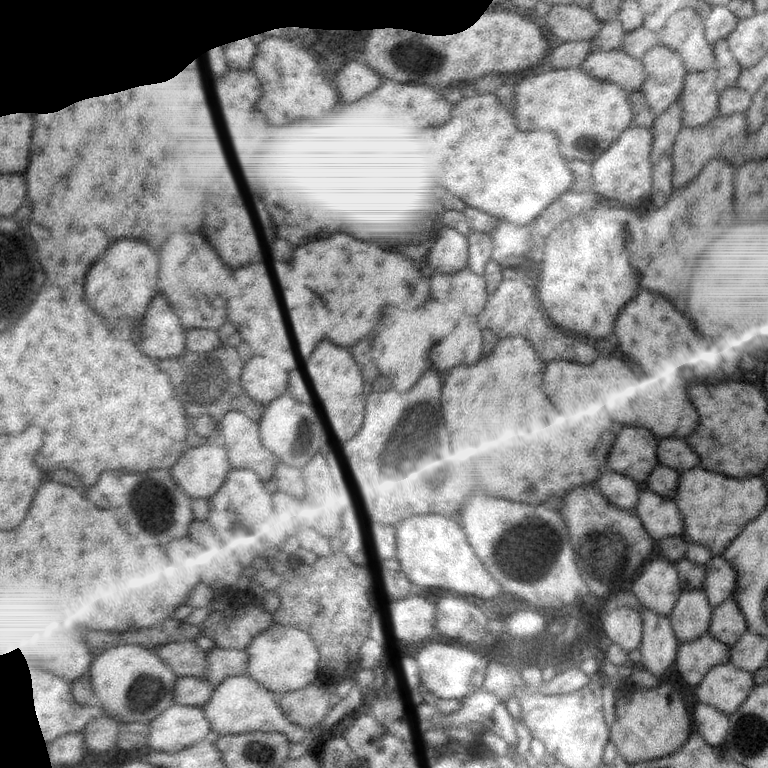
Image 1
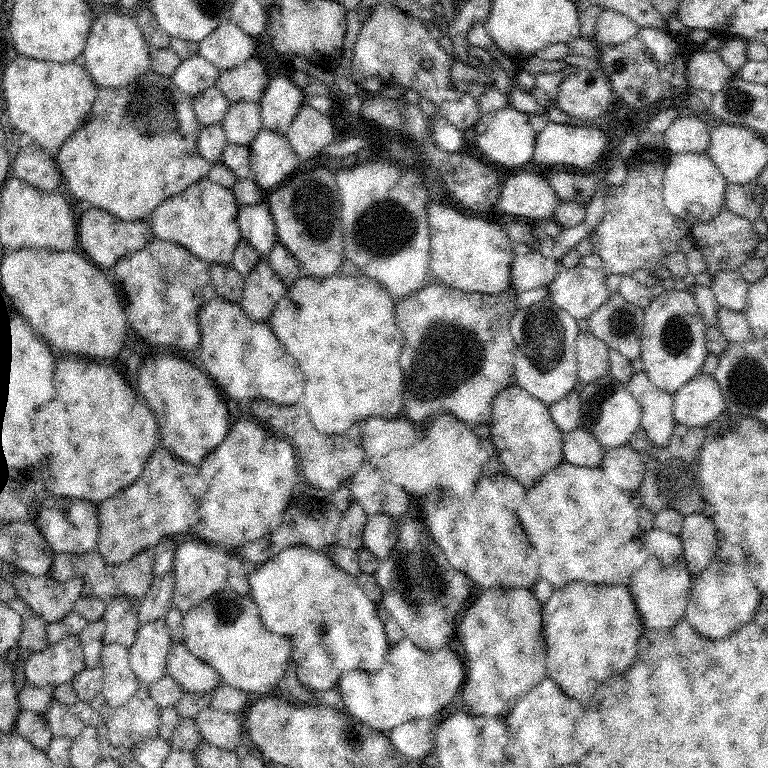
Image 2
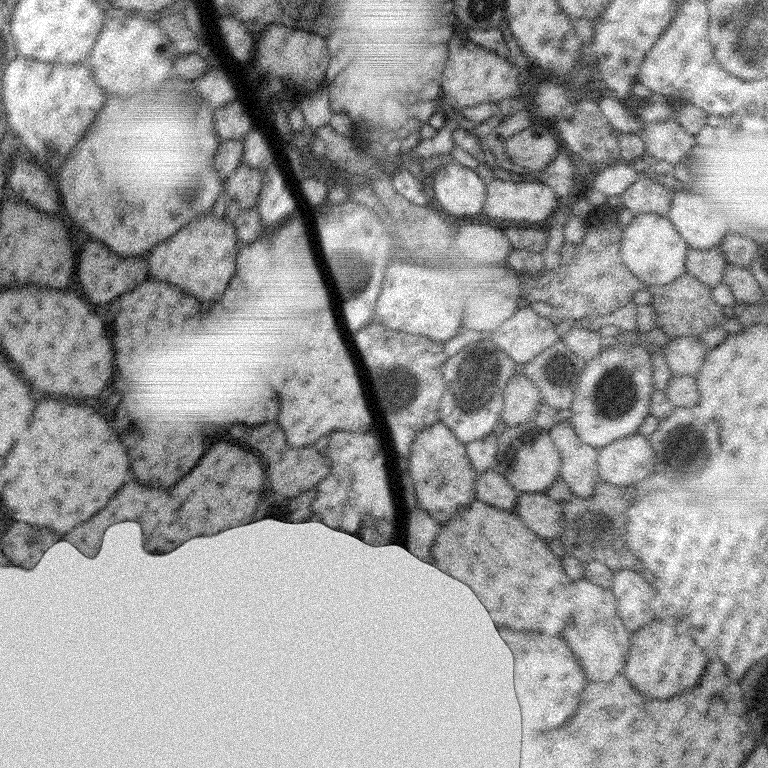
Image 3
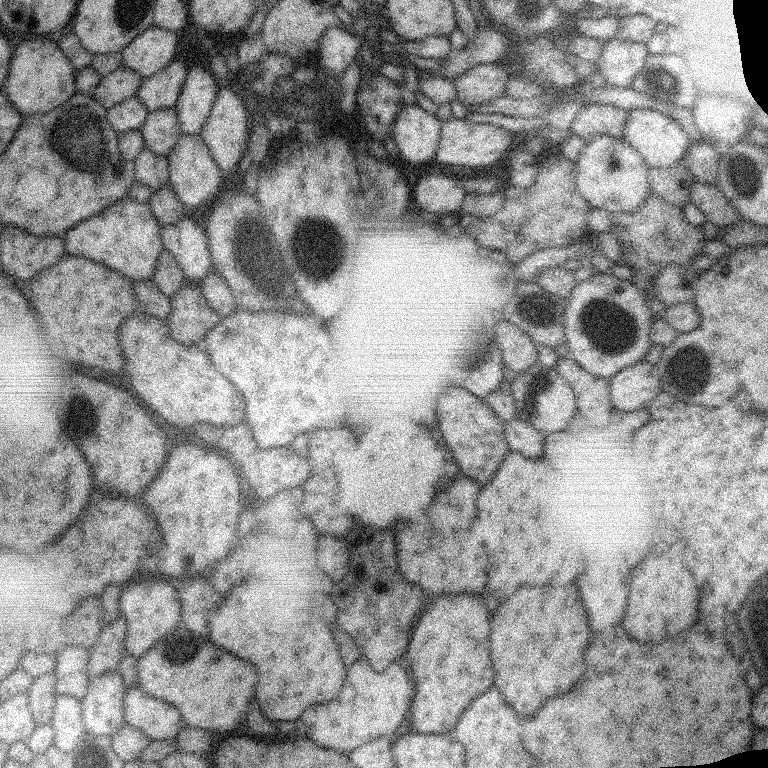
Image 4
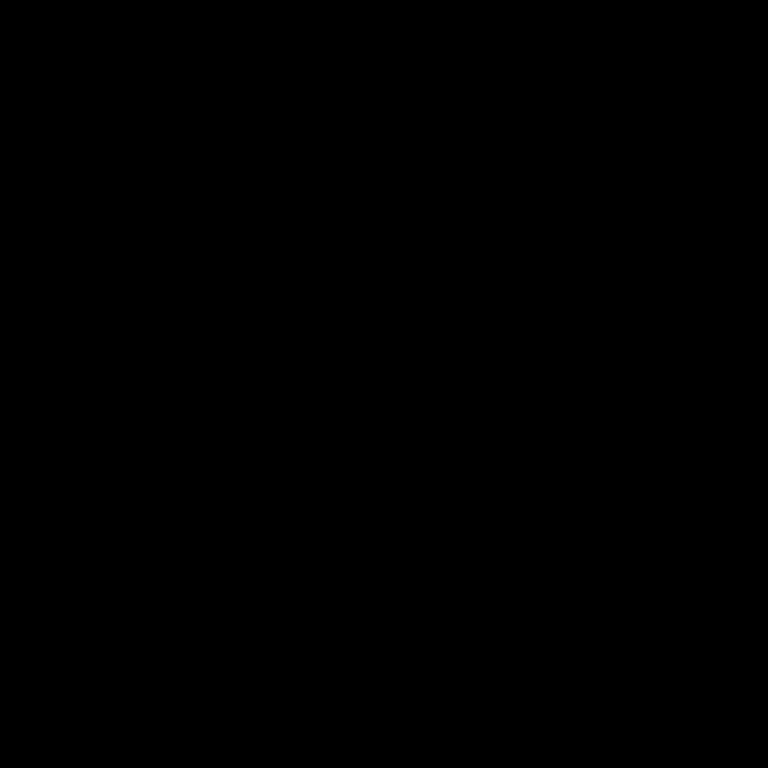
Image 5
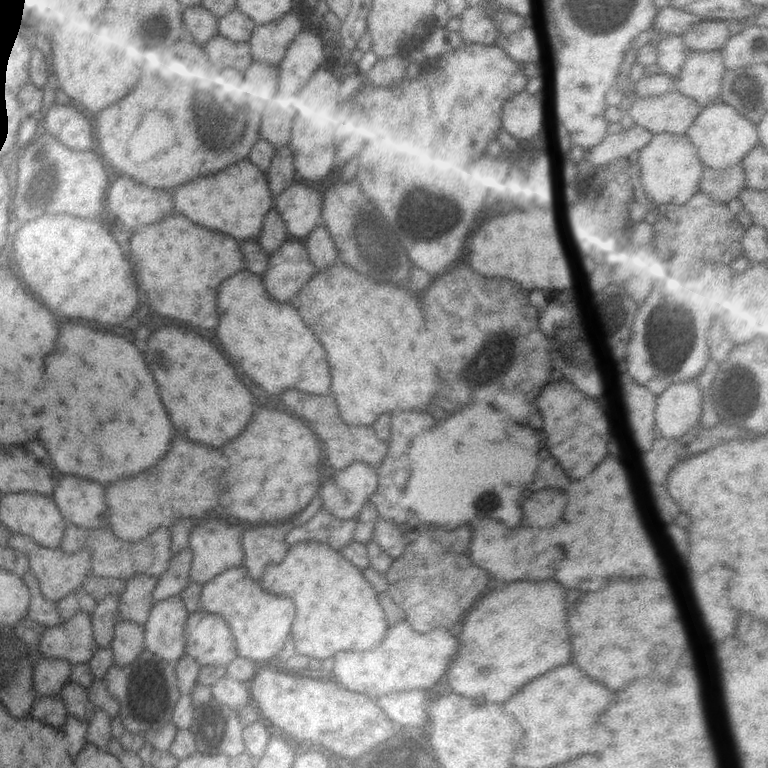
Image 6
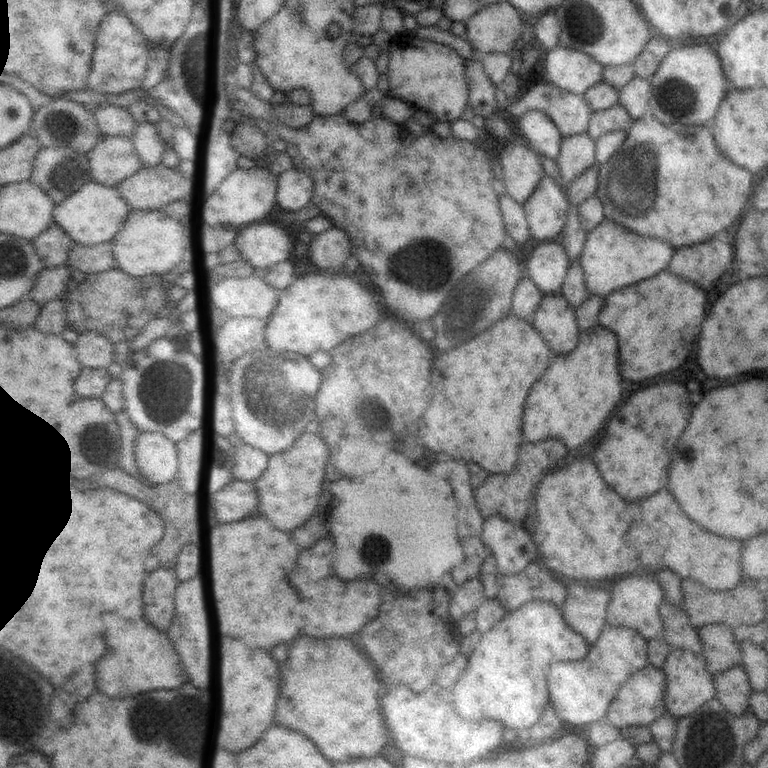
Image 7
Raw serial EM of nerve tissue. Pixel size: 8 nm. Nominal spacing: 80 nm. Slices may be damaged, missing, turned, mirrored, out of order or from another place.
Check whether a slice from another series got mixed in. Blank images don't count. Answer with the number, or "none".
none

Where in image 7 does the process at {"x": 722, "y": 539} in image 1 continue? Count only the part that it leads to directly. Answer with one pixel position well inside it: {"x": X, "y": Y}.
{"x": 613, "y": 258}

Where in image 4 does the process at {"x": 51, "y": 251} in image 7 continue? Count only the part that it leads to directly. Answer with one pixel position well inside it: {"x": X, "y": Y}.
{"x": 702, "y": 162}

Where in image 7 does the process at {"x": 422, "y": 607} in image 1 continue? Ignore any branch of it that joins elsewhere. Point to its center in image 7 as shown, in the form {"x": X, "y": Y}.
{"x": 262, "y": 244}

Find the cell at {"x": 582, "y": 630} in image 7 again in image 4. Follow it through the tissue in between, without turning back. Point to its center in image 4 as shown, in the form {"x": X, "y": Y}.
{"x": 198, "y": 599}

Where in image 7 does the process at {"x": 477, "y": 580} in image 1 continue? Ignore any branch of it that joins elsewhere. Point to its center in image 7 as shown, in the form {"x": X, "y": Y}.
{"x": 321, "y": 309}

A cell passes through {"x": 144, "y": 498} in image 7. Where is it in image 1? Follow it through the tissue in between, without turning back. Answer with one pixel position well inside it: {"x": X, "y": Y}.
{"x": 208, "y": 381}

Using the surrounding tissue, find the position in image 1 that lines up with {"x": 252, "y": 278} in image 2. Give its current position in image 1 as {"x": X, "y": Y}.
{"x": 646, "y": 461}

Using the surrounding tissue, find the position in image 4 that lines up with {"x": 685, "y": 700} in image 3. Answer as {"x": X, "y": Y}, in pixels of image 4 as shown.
{"x": 680, "y": 639}

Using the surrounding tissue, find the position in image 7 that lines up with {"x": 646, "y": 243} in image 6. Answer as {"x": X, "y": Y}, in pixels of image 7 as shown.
{"x": 172, "y": 306}

